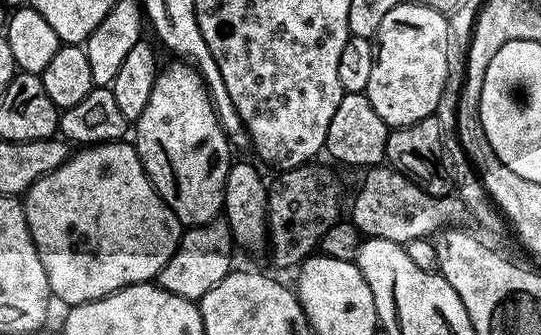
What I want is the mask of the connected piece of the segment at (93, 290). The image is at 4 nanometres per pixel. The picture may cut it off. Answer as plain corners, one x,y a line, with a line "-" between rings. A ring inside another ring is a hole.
131,142
98,143
85,146
83,149
77,151
80,151
77,155
76,152
69,154
68,160
61,167
54,169
50,173
46,173
38,181
34,181
32,188
25,191
22,196
28,228
32,234
34,245
38,249
38,257
42,261
42,269
46,269
48,290
55,298
57,295
64,302
64,305
89,303
135,283
146,283
155,280
166,265
166,261
170,261
170,257
176,252
176,246
180,243
182,234
182,224
179,217
164,204
162,197
154,189
154,185
142,165
142,161
138,157
135,146

